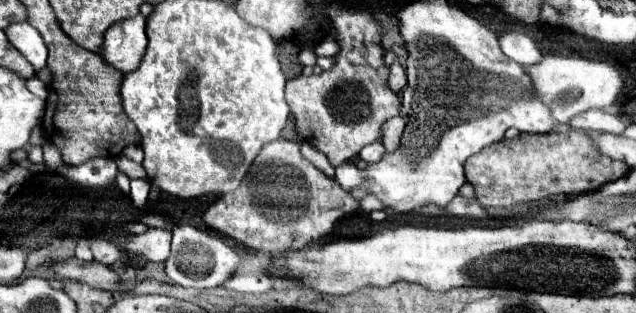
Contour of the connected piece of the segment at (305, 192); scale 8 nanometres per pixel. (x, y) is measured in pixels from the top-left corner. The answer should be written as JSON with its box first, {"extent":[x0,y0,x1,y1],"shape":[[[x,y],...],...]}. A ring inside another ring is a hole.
{"extent":[202,138,358,256],"shape":[[[280,138],[280,140],[266,144],[260,150],[260,154],[252,162],[252,166],[250,166],[248,174],[244,176],[244,180],[240,182],[240,186],[234,192],[228,192],[222,198],[218,198],[204,212],[202,220],[210,228],[222,232],[228,238],[234,238],[236,242],[240,242],[252,250],[260,250],[260,252],[278,256],[286,250],[304,250],[304,248],[316,244],[322,237],[333,231],[340,219],[354,210],[358,210],[358,202],[348,192],[344,192],[344,188],[340,188],[340,184],[336,184],[336,180],[328,178],[318,168],[314,168],[312,162],[300,154],[300,144]]]}

